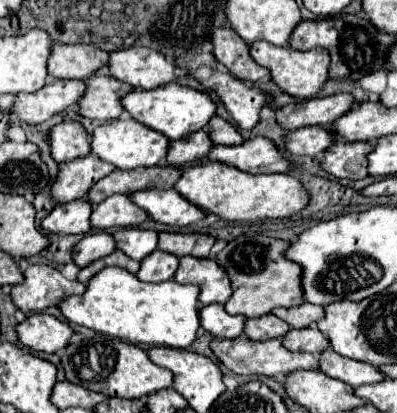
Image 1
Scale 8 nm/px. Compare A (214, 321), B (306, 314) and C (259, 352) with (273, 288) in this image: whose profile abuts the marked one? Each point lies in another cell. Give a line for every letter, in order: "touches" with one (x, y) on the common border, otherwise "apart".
A: touches (234, 314)
B: touches (287, 307)
C: apart

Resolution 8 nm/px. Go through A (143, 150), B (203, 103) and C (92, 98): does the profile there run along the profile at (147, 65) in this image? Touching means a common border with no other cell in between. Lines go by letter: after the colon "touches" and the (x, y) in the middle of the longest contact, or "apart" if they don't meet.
A: apart
B: touches (156, 87)
C: touches (120, 80)

